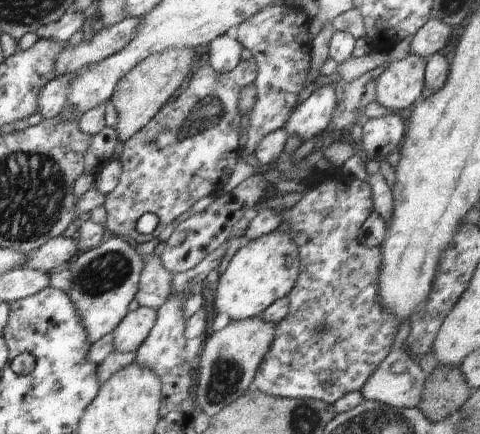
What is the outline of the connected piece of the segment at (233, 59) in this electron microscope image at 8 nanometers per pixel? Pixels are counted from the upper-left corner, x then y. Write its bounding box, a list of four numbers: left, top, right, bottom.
[207,33,242,74]

